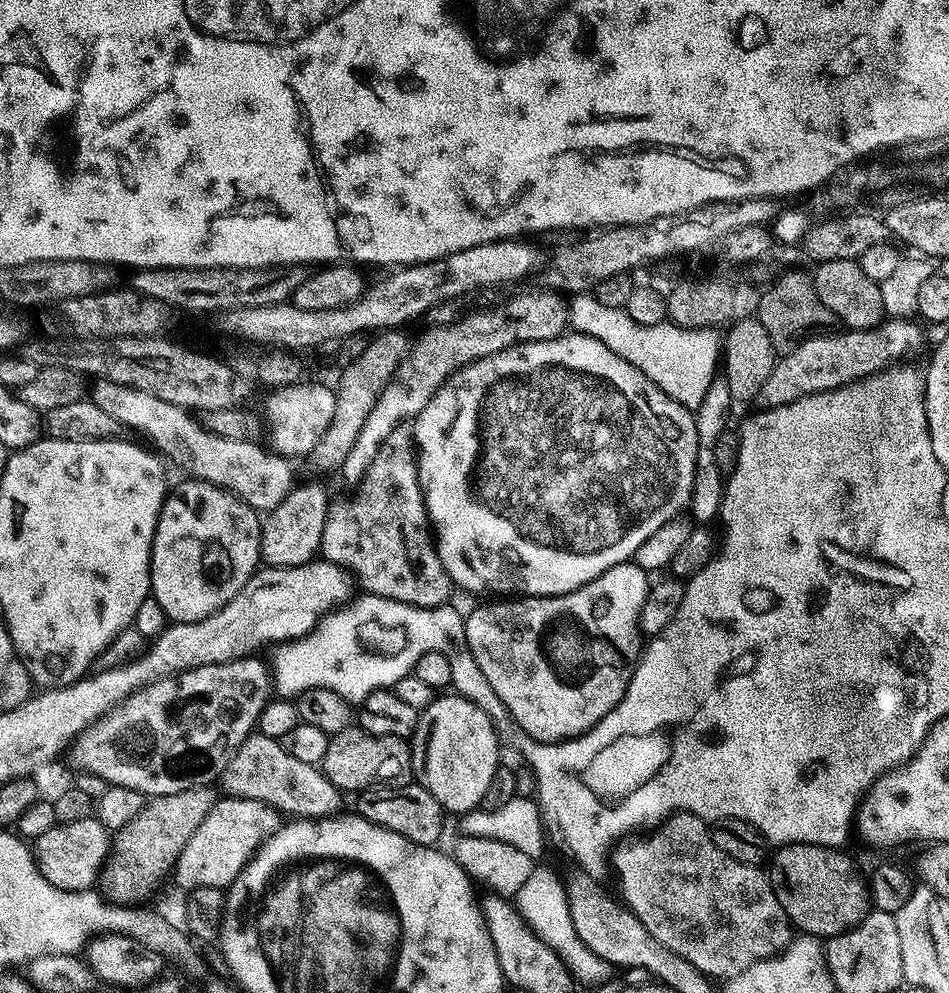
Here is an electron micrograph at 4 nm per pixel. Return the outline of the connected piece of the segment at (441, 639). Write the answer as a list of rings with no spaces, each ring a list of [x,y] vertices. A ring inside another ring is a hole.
[[[359,596],[329,612],[302,638],[287,641],[273,651],[272,683],[281,697],[295,698],[311,688],[325,688],[356,706],[371,692],[395,689],[422,654],[438,650],[438,654],[450,658],[451,687],[474,706],[483,708],[487,716],[496,713],[497,718],[503,717],[506,706],[494,694],[494,686],[486,682],[486,674],[478,670],[478,662],[474,662],[474,654],[466,644],[463,616],[447,606],[419,608],[381,596]]]

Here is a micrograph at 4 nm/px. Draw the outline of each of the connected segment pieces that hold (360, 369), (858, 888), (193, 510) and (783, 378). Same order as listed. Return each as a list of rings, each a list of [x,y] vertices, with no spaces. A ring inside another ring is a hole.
[[[384,330],[373,336],[376,337],[345,366],[344,373],[340,376],[340,381],[334,384],[336,394],[334,418],[330,422],[326,434],[322,434],[322,438],[318,438],[318,442],[312,447],[310,453],[310,461],[312,460],[313,466],[320,472],[326,472],[330,468],[332,470],[339,469],[340,465],[343,464],[346,454],[350,454],[350,446],[354,446],[354,442],[358,438],[358,434],[362,430],[366,418],[370,418],[370,412],[374,410],[376,399],[380,396],[381,390],[396,375],[396,370],[399,368],[401,360],[404,359],[410,347],[410,336],[408,340],[408,336],[404,333],[404,330]]]
[[[785,844],[771,853],[766,868],[768,881],[782,910],[801,933],[817,938],[841,936],[868,915],[870,901],[865,877],[856,873],[851,858],[844,854],[817,844]]]
[[[184,478],[164,497],[164,505],[158,518],[158,526],[152,543],[150,558],[151,599],[166,610],[169,621],[177,624],[198,622],[210,618],[246,586],[246,582],[261,567],[260,525],[261,513],[242,502],[225,488],[214,486],[205,480]]]
[[[888,318],[874,328],[840,330],[835,334],[811,336],[809,340],[803,340],[777,359],[774,370],[770,370],[770,378],[766,378],[766,386],[762,386],[760,391],[759,407],[767,410],[798,402],[798,398],[841,388],[854,380],[873,376],[897,362],[907,361],[926,344],[925,333],[919,326],[912,318]]]

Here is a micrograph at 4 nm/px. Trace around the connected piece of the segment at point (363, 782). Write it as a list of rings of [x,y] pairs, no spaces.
[[[353,726],[329,739],[326,758],[322,758],[318,767],[324,777],[344,794],[359,794],[368,788],[381,786],[399,786],[414,772],[412,746],[405,737],[379,736],[370,734],[359,726]]]

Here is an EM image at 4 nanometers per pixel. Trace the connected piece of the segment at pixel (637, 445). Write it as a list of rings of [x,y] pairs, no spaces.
[[[565,331],[563,336],[556,336],[552,340],[531,340],[525,344],[512,344],[509,348],[504,348],[501,352],[491,352],[488,356],[477,358],[473,364],[467,364],[465,368],[460,368],[448,377],[448,381],[432,395],[430,402],[414,417],[416,424],[416,469],[420,479],[420,489],[424,495],[424,505],[428,511],[428,523],[434,533],[436,549],[442,558],[442,566],[446,574],[450,574],[453,585],[457,588],[465,588],[477,594],[483,592],[496,592],[492,594],[519,594],[520,596],[557,596],[578,590],[582,585],[589,584],[594,578],[598,578],[606,570],[610,570],[616,564],[631,561],[636,555],[638,546],[658,530],[658,526],[666,526],[674,517],[681,515],[691,505],[692,487],[694,486],[694,472],[696,470],[696,459],[698,458],[698,430],[696,429],[696,417],[689,409],[684,408],[678,402],[674,402],[642,370],[630,366],[626,358],[618,358],[614,350],[598,342],[598,338],[587,336],[581,332]]]

